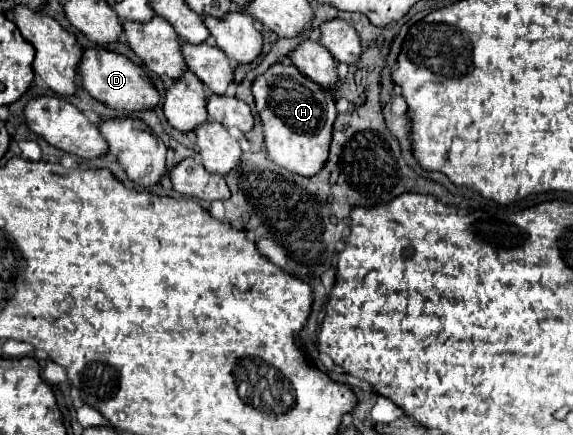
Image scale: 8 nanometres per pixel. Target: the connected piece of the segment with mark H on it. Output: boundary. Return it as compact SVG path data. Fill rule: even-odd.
M279 61L251 83L257 113L263 125L267 159L271 163L305 177L319 173L329 155L331 127L335 121L335 99L319 83L307 79L293 63Z

